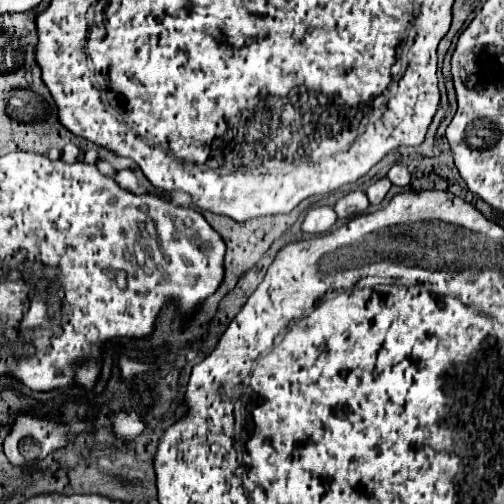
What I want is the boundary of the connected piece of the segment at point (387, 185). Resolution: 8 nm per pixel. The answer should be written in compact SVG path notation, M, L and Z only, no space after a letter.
M380 178L380 180L376 180L376 182L366 190L370 204L380 204L390 188L392 188L392 182L390 182L388 178Z

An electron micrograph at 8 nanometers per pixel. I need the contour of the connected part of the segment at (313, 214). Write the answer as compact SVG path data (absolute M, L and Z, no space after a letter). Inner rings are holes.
M318 206L306 214L302 222L302 230L308 234L324 234L336 224L336 220L338 216L332 206Z

